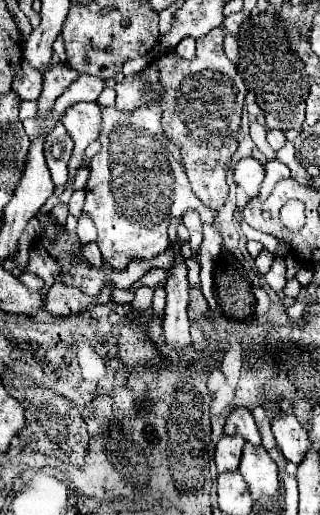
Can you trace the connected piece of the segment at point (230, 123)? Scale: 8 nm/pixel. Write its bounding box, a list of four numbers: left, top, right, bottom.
[115,27,245,211]

